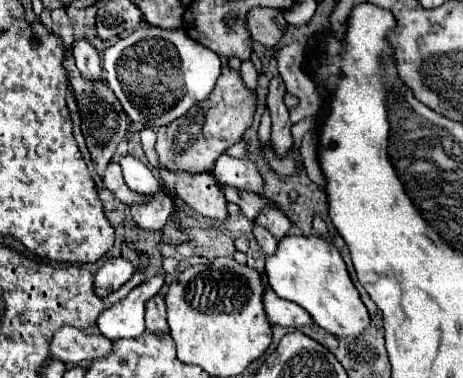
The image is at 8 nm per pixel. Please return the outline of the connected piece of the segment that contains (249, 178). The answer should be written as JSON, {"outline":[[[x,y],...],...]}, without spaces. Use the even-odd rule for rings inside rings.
{"outline":[[[220,155],[214,167],[214,177],[226,185],[226,187],[234,187],[238,191],[250,191],[256,195],[262,195],[266,183],[264,177],[260,175],[256,163],[252,163],[250,159],[234,159],[230,155]]]}

